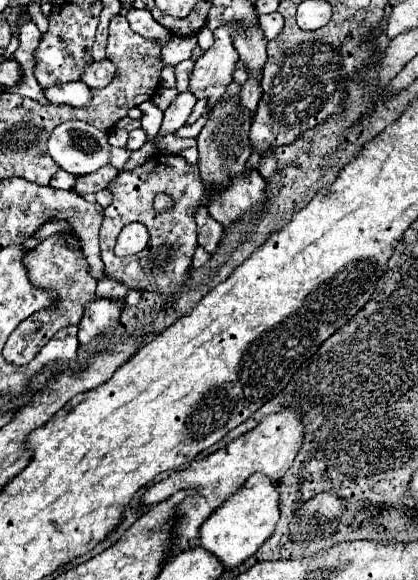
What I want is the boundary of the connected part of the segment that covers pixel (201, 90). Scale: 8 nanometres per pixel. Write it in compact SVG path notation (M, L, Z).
M227 22L215 30L215 42L209 50L205 50L191 72L191 92L197 98L209 98L209 106L213 106L227 90L233 80L235 64L239 60L237 50L233 46L233 32L247 30L237 22Z

